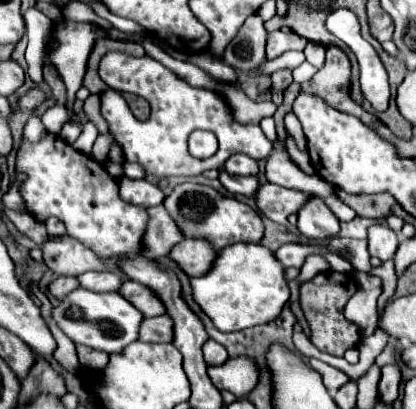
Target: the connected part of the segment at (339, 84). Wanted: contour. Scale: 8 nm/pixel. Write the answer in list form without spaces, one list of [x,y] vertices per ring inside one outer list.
[[[329,44],[326,47],[323,68],[307,84],[303,84],[303,92],[311,92],[311,94],[323,98],[331,108],[357,116],[363,124],[367,124],[371,130],[375,130],[379,120],[369,112],[363,114],[363,108],[359,104],[355,104],[349,96],[349,76],[351,76],[349,72],[351,70],[349,70],[347,54],[339,46]]]

